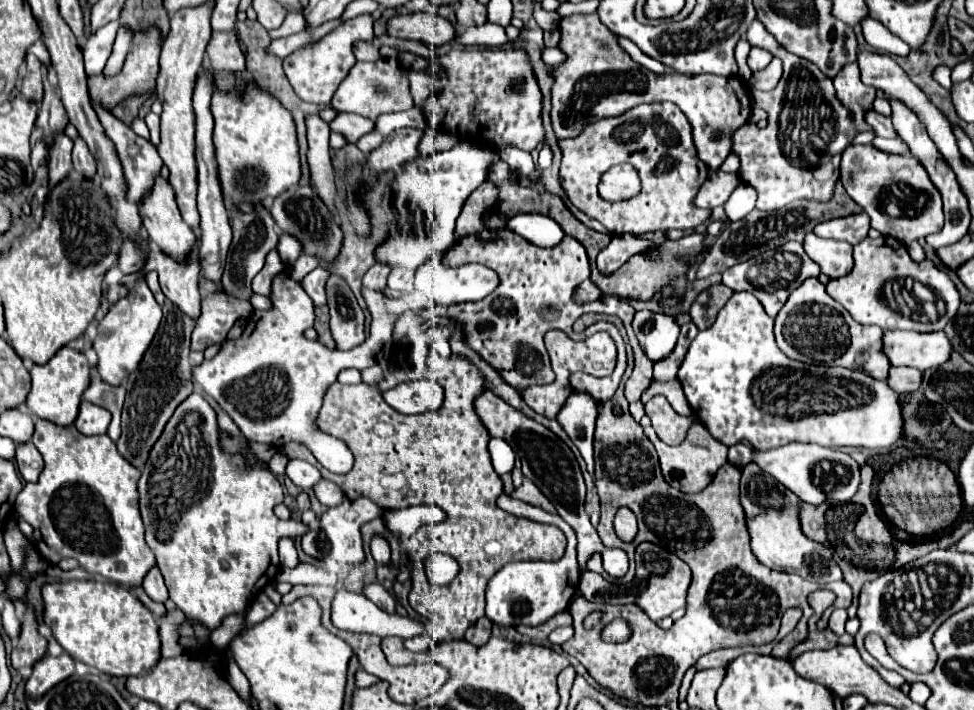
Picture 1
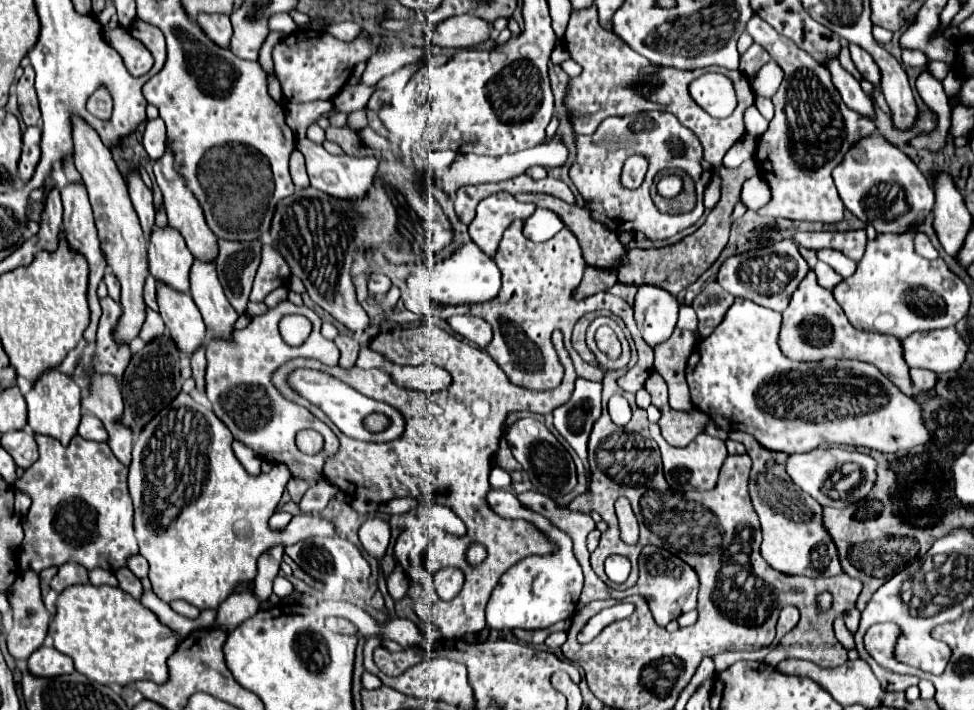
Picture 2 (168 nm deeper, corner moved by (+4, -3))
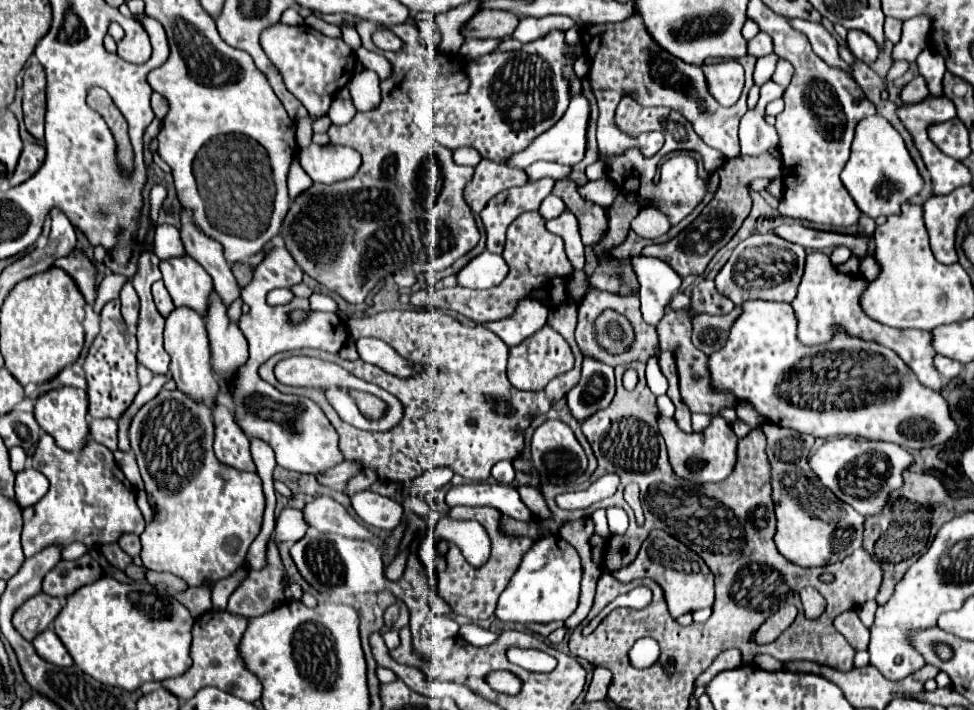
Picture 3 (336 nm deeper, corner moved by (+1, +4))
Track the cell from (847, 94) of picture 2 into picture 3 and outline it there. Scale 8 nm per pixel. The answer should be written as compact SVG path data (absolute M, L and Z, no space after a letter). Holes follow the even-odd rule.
M792 18L792 20L788 20L788 22L792 24L792 28L796 28L798 32L802 32L802 34L808 36L808 40L810 40L814 52L816 52L824 62L828 62L828 64L832 64L832 66L838 66L838 68L848 68L848 70L850 70L850 66L848 66L846 62L842 62L840 56L838 56L838 42L834 40L832 34L826 32L826 28L824 28L822 24L818 24L818 22L808 22L808 20L800 20L800 18Z

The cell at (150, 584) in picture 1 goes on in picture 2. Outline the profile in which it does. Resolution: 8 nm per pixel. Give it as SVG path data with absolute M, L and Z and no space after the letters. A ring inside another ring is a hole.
M137 555L137 557L131 557L129 559L129 569L139 577L139 579L145 579L145 577L149 577L149 563L147 563L147 559L143 559L141 555Z

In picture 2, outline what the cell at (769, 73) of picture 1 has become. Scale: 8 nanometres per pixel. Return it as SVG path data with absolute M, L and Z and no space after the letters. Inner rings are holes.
M769 61L769 63L763 65L763 67L759 69L759 73L755 75L755 79L753 79L753 83L751 83L751 89L753 89L755 95L771 97L773 91L777 91L781 79L783 79L781 67L779 67L775 61Z

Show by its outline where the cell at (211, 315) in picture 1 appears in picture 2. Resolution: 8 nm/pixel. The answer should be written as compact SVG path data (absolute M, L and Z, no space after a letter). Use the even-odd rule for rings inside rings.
M205 345L199 347L191 355L191 367L193 367L193 377L195 377L196 387L200 392L205 391L205 371L207 359L205 359Z

